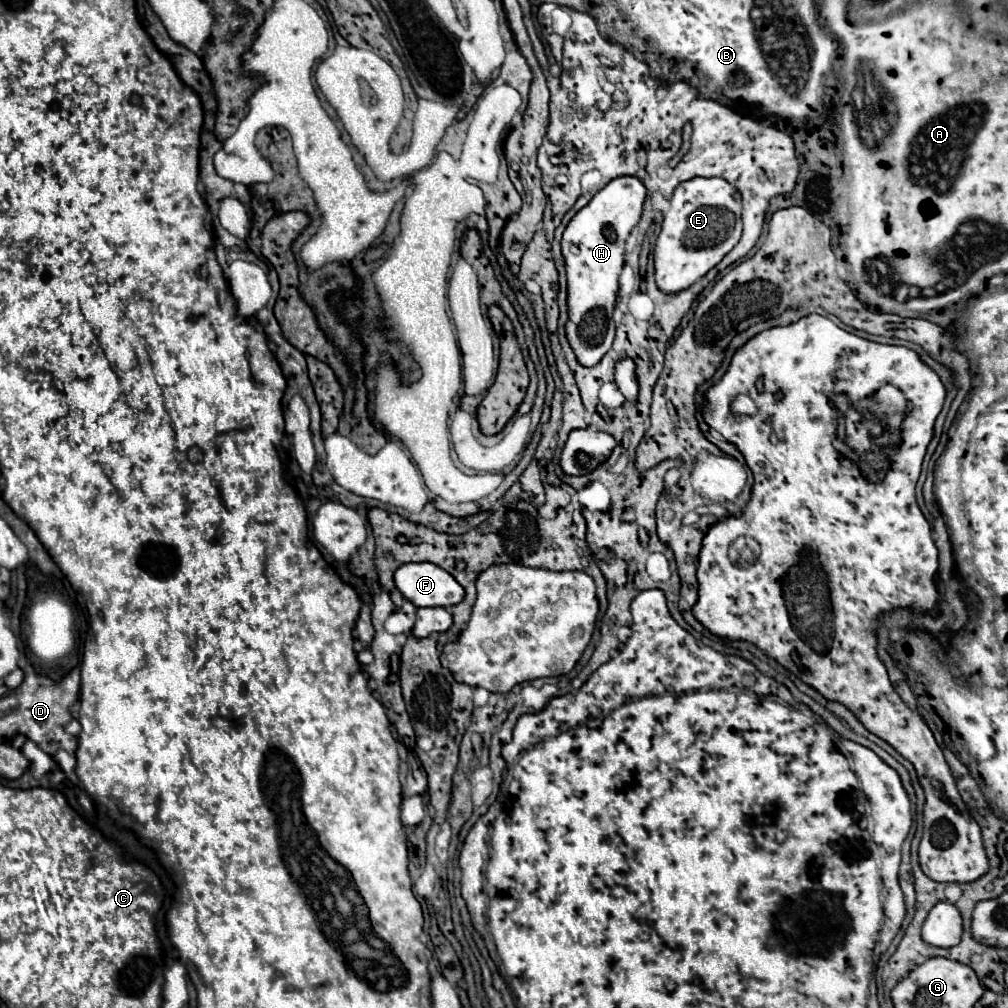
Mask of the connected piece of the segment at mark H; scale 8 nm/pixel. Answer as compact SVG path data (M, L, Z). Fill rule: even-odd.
M621 175L609 181L601 191L597 191L593 199L581 211L575 213L575 217L563 231L561 249L569 283L569 321L565 331L579 363L585 367L597 365L611 349L615 335L613 307L619 291L619 273L623 267L625 241L631 229L641 219L645 197L647 189L637 177ZM569 245L571 249L575 247L577 253L569 251Z

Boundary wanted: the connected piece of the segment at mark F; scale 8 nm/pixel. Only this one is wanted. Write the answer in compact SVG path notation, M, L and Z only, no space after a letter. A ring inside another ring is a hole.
M405 563L395 571L395 585L415 607L451 607L465 595L463 587L433 563Z

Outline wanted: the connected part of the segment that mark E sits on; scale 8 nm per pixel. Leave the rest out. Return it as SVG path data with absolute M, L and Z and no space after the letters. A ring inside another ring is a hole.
M693 177L677 185L655 243L655 281L665 293L687 289L713 269L741 237L741 195L723 177Z

